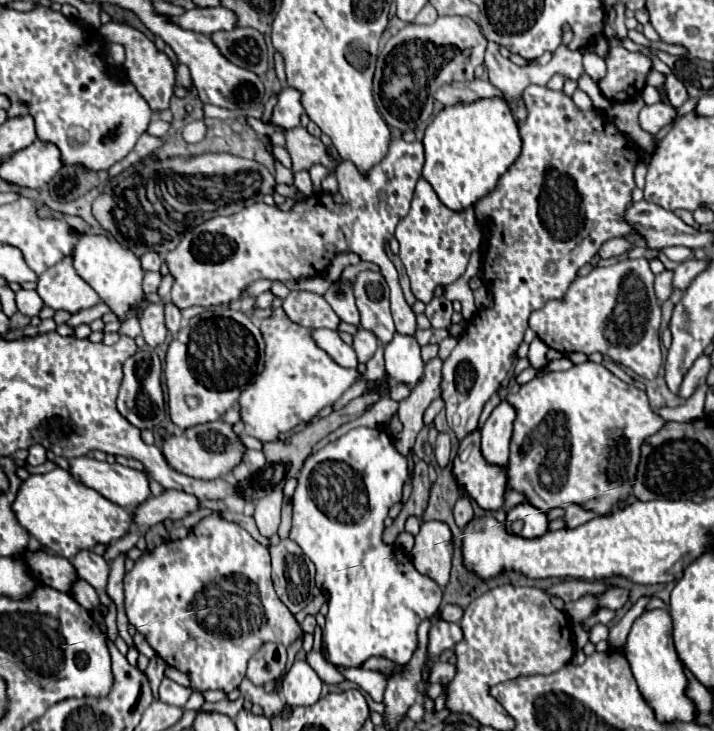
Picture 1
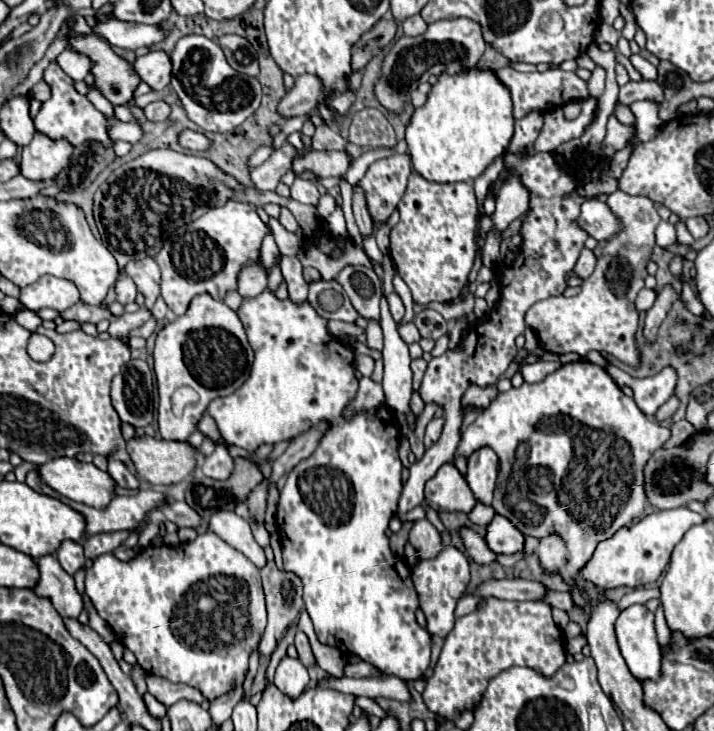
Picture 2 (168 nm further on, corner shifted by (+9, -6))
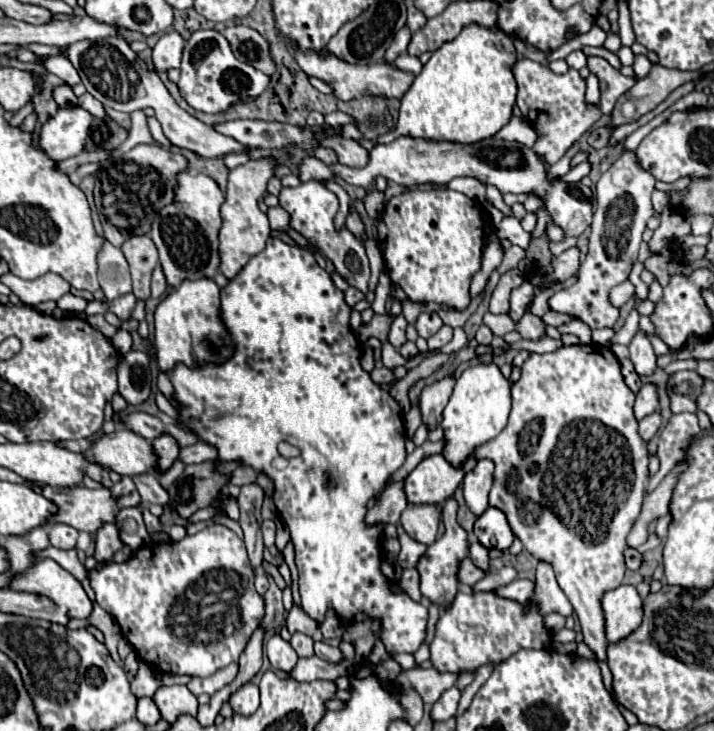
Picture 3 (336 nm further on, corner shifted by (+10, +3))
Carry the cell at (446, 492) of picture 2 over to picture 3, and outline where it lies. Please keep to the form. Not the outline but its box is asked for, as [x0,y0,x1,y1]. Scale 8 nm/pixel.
[406,455,464,505]

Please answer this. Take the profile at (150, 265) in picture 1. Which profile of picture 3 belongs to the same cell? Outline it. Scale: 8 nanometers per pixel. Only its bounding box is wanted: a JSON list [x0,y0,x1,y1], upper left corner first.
[122,235,158,295]

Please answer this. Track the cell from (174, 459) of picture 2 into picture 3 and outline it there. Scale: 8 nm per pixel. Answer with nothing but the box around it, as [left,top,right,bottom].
[84,429,158,477]

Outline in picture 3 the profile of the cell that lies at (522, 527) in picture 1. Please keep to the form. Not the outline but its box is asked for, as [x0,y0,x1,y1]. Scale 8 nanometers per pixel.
[474,507,514,551]

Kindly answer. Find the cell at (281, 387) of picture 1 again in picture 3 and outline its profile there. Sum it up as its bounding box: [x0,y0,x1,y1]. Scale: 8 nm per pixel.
[170,239,428,655]

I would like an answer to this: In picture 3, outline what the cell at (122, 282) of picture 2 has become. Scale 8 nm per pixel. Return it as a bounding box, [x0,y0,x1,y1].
[98,241,132,299]

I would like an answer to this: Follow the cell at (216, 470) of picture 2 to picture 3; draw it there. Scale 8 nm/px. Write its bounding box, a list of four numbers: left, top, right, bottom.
[180,441,218,463]

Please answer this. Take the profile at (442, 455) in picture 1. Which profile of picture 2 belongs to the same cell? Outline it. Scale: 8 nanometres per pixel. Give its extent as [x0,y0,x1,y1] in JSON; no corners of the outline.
[425,418,443,448]

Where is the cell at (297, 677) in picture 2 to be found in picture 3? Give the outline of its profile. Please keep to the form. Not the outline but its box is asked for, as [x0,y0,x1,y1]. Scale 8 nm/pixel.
[266,635,298,673]

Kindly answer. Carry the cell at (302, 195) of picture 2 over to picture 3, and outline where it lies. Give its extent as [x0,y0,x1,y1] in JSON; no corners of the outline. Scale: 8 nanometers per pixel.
[280,181,370,295]

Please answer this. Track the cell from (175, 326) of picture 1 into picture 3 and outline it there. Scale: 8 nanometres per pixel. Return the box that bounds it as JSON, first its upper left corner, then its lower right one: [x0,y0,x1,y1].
[152,265,168,299]

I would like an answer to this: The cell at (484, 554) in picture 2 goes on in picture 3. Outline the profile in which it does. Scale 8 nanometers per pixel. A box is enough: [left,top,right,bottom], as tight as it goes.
[470,541,488,571]

